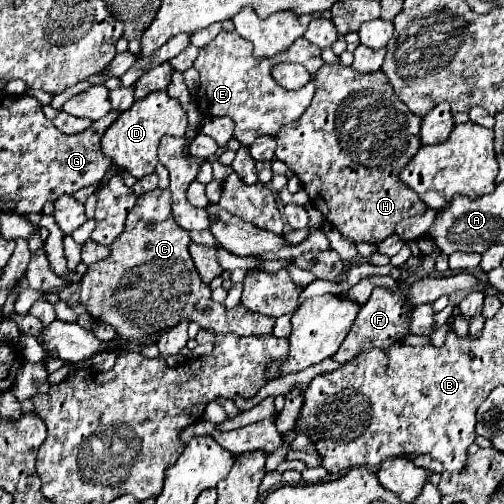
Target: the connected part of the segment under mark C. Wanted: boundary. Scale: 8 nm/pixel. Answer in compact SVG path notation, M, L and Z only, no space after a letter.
M153 189L151 193L143 193L143 197L137 197L135 207L129 211L123 233L111 245L107 245L111 255L97 263L91 263L81 275L79 303L97 323L109 323L123 341L145 341L149 335L167 331L183 319L199 323L203 329L213 331L215 335L235 333L245 337L271 333L275 325L273 317L253 313L249 309L243 309L243 305L235 309L225 309L221 303L211 301L211 289L199 279L191 255L187 251L189 241L189 233L173 221L169 189Z

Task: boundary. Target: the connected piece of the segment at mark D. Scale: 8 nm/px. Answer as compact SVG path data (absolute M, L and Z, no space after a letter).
M165 91L149 93L143 99L137 99L129 111L123 111L117 121L105 131L101 139L103 155L113 161L115 167L125 169L129 175L141 179L155 171L157 165L157 147L163 135L183 137L187 129L187 115L181 109L177 99L171 99Z

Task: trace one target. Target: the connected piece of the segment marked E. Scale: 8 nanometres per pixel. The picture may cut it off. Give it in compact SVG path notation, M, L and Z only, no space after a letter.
M221 31L209 45L199 51L199 57L195 59L195 69L201 75L197 91L199 109L205 115L231 117L235 121L233 137L239 139L241 145L251 145L261 135L277 135L283 125L297 121L305 113L315 93L313 83L307 83L299 91L283 89L273 79L273 67L279 63L299 63L311 75L315 75L315 71L325 61L321 59L321 49L311 45L305 37L297 39L285 53L279 53L279 57L255 59L251 53L251 41L239 37L237 33Z

